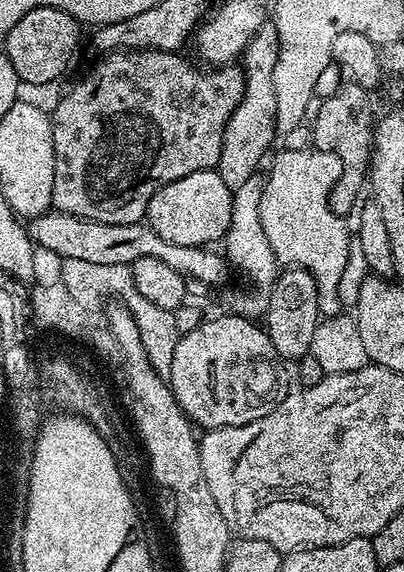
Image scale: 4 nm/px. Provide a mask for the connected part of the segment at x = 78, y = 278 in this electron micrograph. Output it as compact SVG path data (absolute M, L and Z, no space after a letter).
M65 258L63 260L63 273L63 282L72 291L72 297L76 297L76 301L91 302L94 319L101 316L105 303L110 299L107 297L112 295L115 296L112 298L128 306L138 323L142 345L146 349L146 355L150 359L151 366L161 378L168 380L175 348L182 336L175 310L157 307L156 304L151 303L150 299L146 299L138 291L138 287L134 283L132 268L129 265L98 264L87 262L84 259Z

